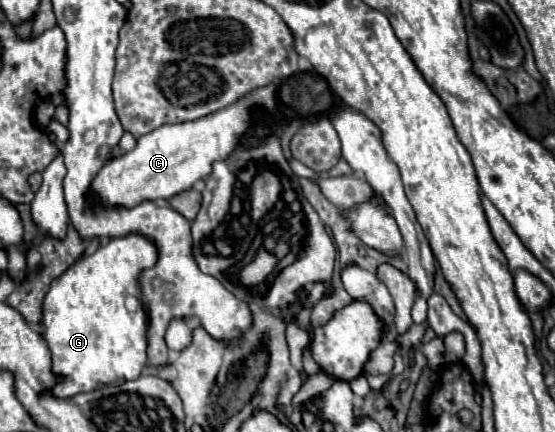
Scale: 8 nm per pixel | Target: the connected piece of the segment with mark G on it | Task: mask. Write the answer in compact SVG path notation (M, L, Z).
M128 235L128 239L110 239L96 253L78 259L64 275L52 281L50 291L42 303L42 335L52 353L52 373L58 377L56 385L44 393L54 397L74 397L78 393L96 391L106 385L134 381L146 367L146 311L128 311L124 301L128 295L140 295L138 275L156 263L156 247L140 235Z

